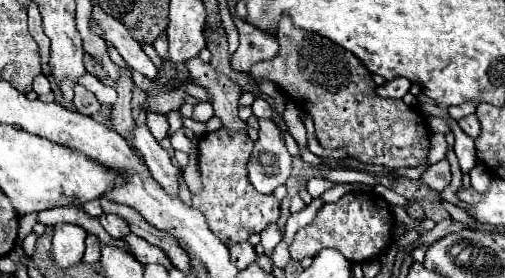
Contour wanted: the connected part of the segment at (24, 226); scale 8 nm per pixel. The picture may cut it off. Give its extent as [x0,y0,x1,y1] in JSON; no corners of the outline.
[18,213,37,240]

